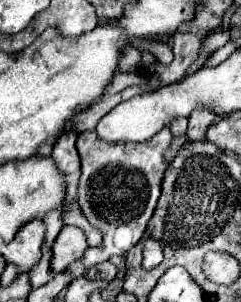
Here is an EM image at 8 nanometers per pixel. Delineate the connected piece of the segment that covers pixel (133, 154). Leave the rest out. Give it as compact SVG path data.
M167 126L151 140L141 144L109 144L99 140L95 132L77 134L77 150L81 156L77 204L89 224L103 234L101 246L85 250L81 258L85 270L89 270L93 264L109 260L115 254L125 256L141 240L161 194L161 180L167 168L163 154L169 148L171 138L173 134Z

